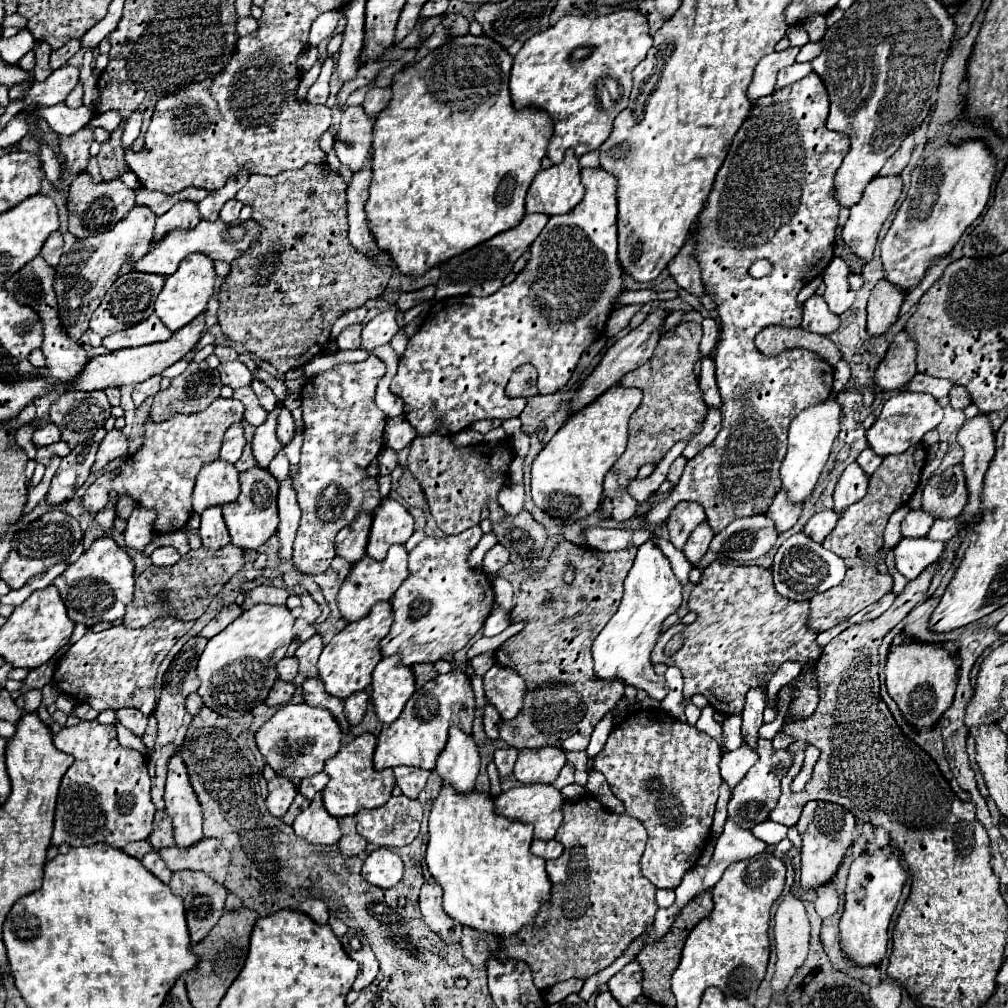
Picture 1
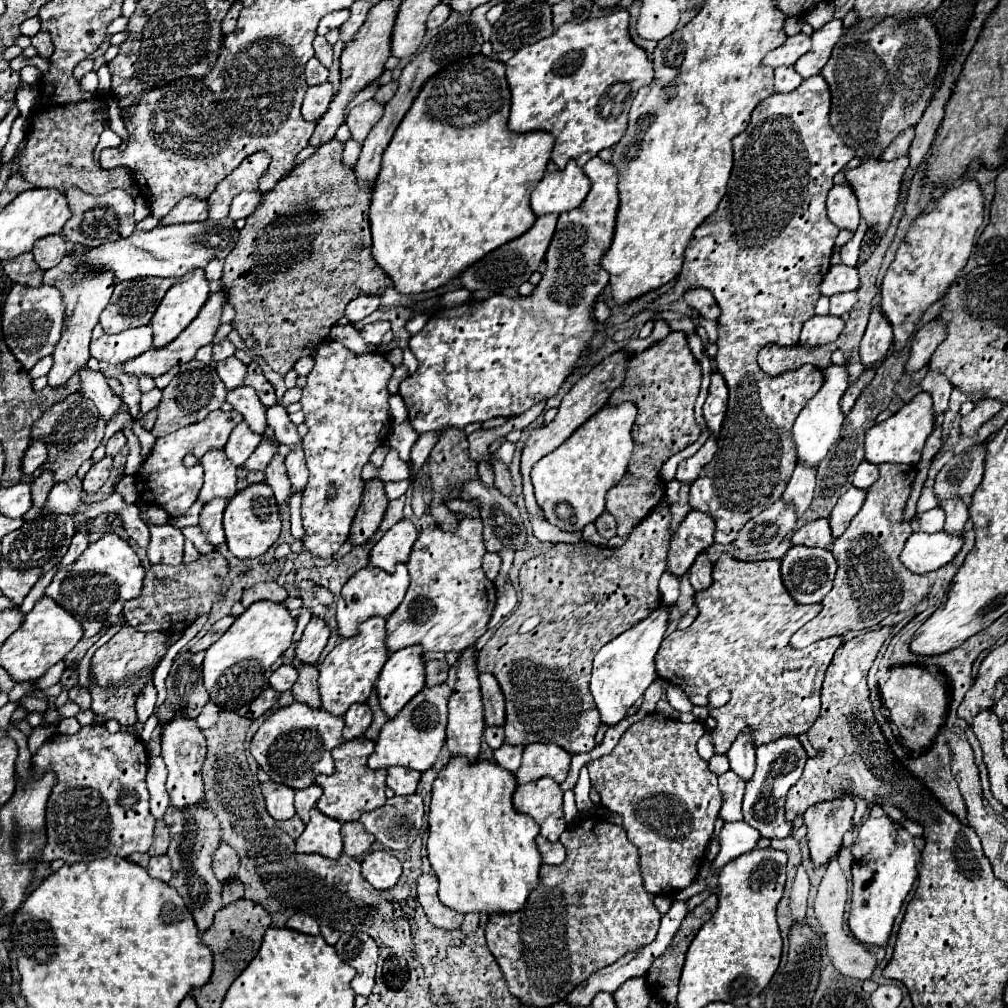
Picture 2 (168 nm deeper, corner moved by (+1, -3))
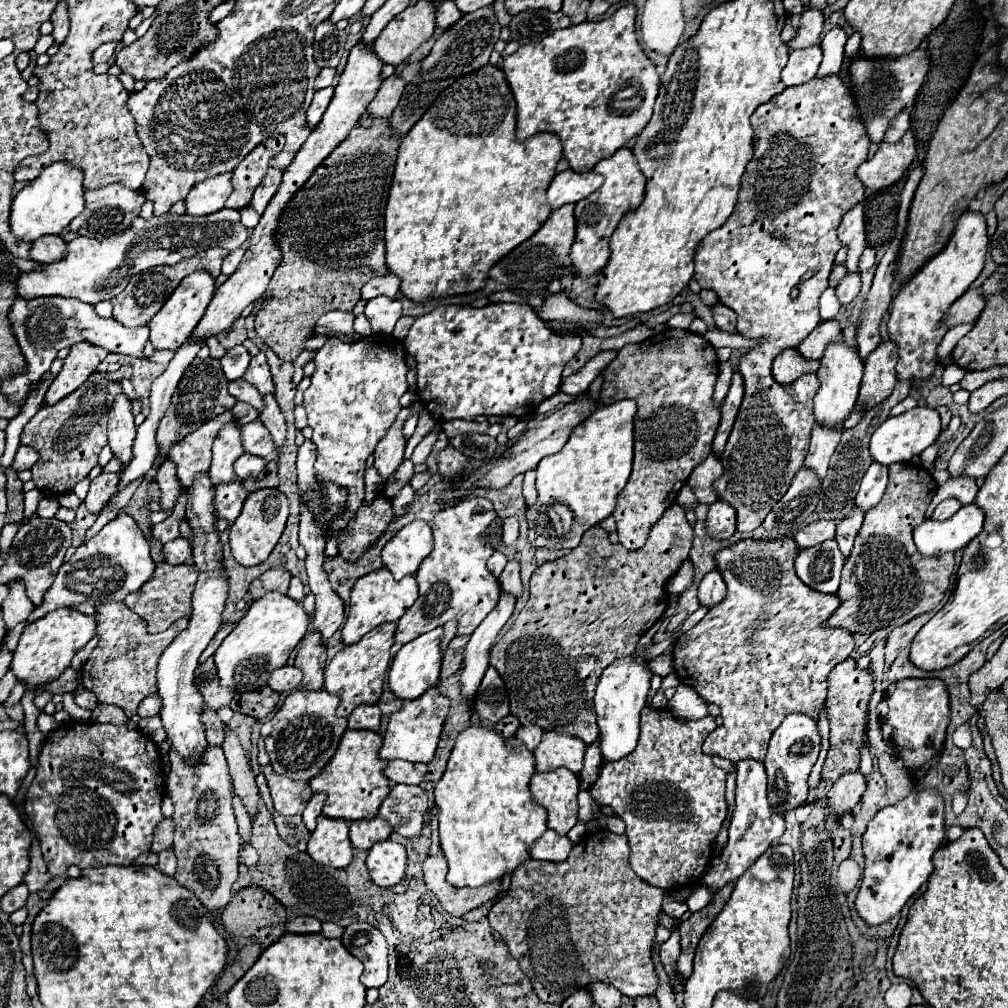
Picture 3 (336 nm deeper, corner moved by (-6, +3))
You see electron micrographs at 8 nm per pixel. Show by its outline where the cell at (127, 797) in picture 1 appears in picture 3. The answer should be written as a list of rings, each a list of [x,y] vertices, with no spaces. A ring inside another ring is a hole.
[[[72,721],[62,725],[58,731],[54,731],[50,737],[46,737],[44,747],[40,751],[38,757],[38,767],[36,767],[36,777],[32,781],[32,785],[28,787],[26,793],[26,801],[24,801],[24,809],[28,819],[34,825],[34,831],[38,833],[40,839],[40,847],[42,847],[42,855],[44,861],[48,865],[48,871],[56,877],[56,875],[64,875],[68,865],[78,865],[80,869],[86,867],[96,867],[96,865],[132,865],[132,861],[150,851],[152,845],[152,833],[156,829],[156,825],[162,819],[162,811],[160,811],[160,801],[164,797],[164,775],[162,775],[162,765],[160,765],[160,751],[156,747],[156,743],[146,737],[144,733],[140,733],[138,729],[128,729],[126,725],[104,725],[104,723],[82,723],[82,721]]]

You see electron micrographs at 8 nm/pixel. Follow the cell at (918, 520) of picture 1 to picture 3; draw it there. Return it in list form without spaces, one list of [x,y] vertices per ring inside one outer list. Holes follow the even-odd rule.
[[[946,499],[946,501],[942,501],[936,509],[934,509],[934,513],[932,513],[932,519],[936,519],[936,521],[942,521],[942,519],[950,519],[958,509],[960,509],[962,505],[958,503],[958,501],[954,501],[954,499]]]

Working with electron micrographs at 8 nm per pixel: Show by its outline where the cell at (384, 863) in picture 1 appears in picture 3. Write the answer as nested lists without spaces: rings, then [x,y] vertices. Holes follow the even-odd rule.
[[[396,841],[376,843],[366,857],[370,879],[380,887],[392,887],[400,883],[406,871],[406,849]]]

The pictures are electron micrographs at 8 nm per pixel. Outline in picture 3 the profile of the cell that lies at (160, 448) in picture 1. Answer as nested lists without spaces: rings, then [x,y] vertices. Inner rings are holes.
[[[232,411],[220,413],[218,417],[206,421],[198,431],[186,435],[174,449],[170,449],[168,459],[176,463],[178,479],[188,489],[198,475],[208,473],[210,461],[212,461],[212,441],[220,431],[220,425],[236,423],[236,417]]]

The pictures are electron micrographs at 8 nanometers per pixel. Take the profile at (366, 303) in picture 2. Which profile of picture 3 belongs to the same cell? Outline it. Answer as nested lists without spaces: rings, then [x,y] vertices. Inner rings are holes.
[[[392,273],[384,275],[384,277],[374,277],[370,279],[364,287],[362,287],[362,299],[370,301],[378,295],[386,295],[386,297],[396,297],[400,289],[400,279]]]

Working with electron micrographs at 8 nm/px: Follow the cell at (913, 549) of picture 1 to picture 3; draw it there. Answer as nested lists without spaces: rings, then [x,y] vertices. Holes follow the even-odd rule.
[[[972,503],[962,507],[946,521],[926,519],[914,529],[914,543],[924,557],[938,557],[942,553],[956,553],[964,549],[984,525],[984,513]]]

